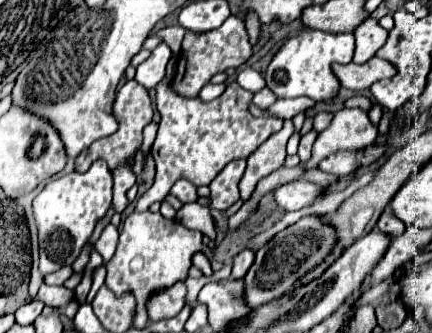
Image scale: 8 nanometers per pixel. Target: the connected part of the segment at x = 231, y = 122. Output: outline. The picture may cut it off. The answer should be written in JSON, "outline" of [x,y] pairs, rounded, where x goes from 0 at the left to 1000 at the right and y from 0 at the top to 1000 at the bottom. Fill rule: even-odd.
{"outline":[[[530,249],[516,285],[502,297],[470,309],[461,291],[451,297],[428,297],[419,285],[405,285],[391,255],[363,255],[363,333],[373,339],[373,369],[359,417],[359,447],[350,447],[350,465],[363,495],[363,526],[359,550],[313,604],[313,634],[340,634],[345,616],[359,604],[377,604],[377,592],[391,580],[400,550],[410,538],[438,538],[442,550],[461,556],[484,556],[488,538],[539,477],[572,477],[609,423],[618,423],[632,399],[641,399],[655,381],[650,357],[600,357],[576,339],[576,315],[586,303],[586,279],[567,273],[553,261],[553,249]]]}

